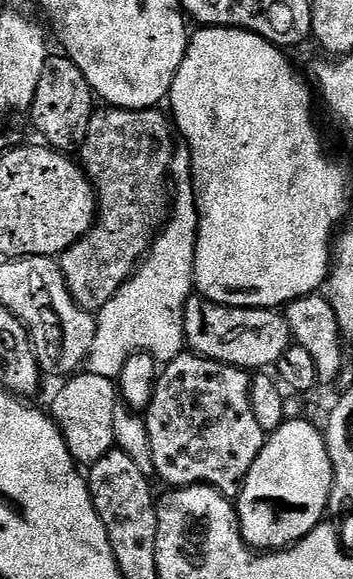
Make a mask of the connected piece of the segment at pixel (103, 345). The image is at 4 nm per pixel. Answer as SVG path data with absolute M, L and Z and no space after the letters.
M188 177L181 178L175 182L175 193L171 198L171 213L161 231L156 238L153 239L148 254L145 255L140 266L134 270L133 275L123 283L119 288L119 292L115 292L115 296L111 296L111 300L107 300L107 304L102 306L96 315L97 335L95 336L95 344L91 344L91 352L89 353L89 361L87 363L88 373L98 374L104 378L114 380L120 379L123 368L127 364L127 360L133 354L150 354L152 358L156 358L158 363L168 364L171 360L175 360L186 349L185 340L185 306L188 304L191 295L194 293L193 285L193 261L195 260L195 252L197 251L197 199L193 193L193 183Z

